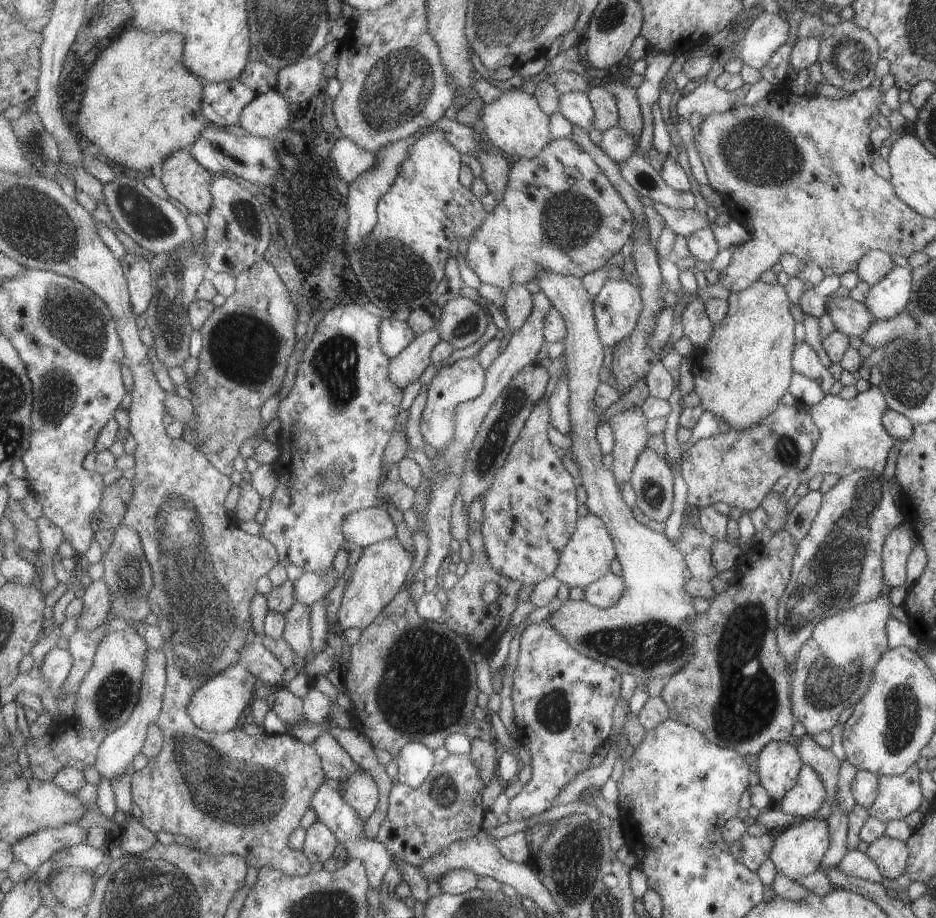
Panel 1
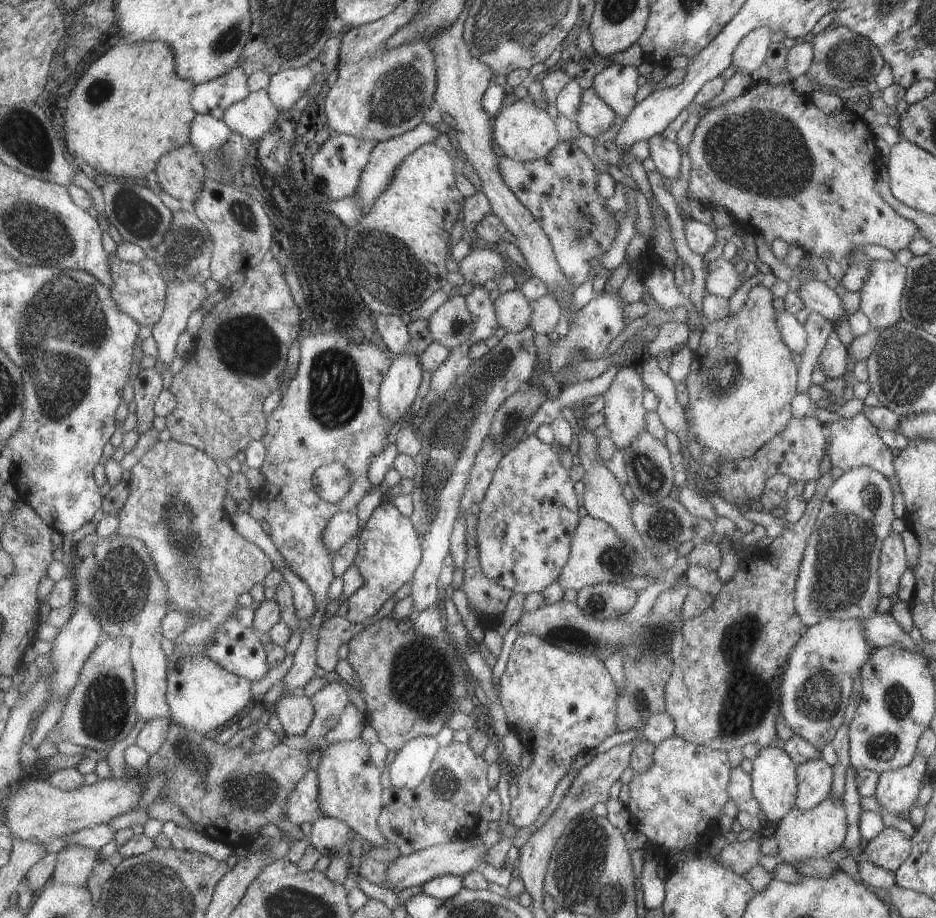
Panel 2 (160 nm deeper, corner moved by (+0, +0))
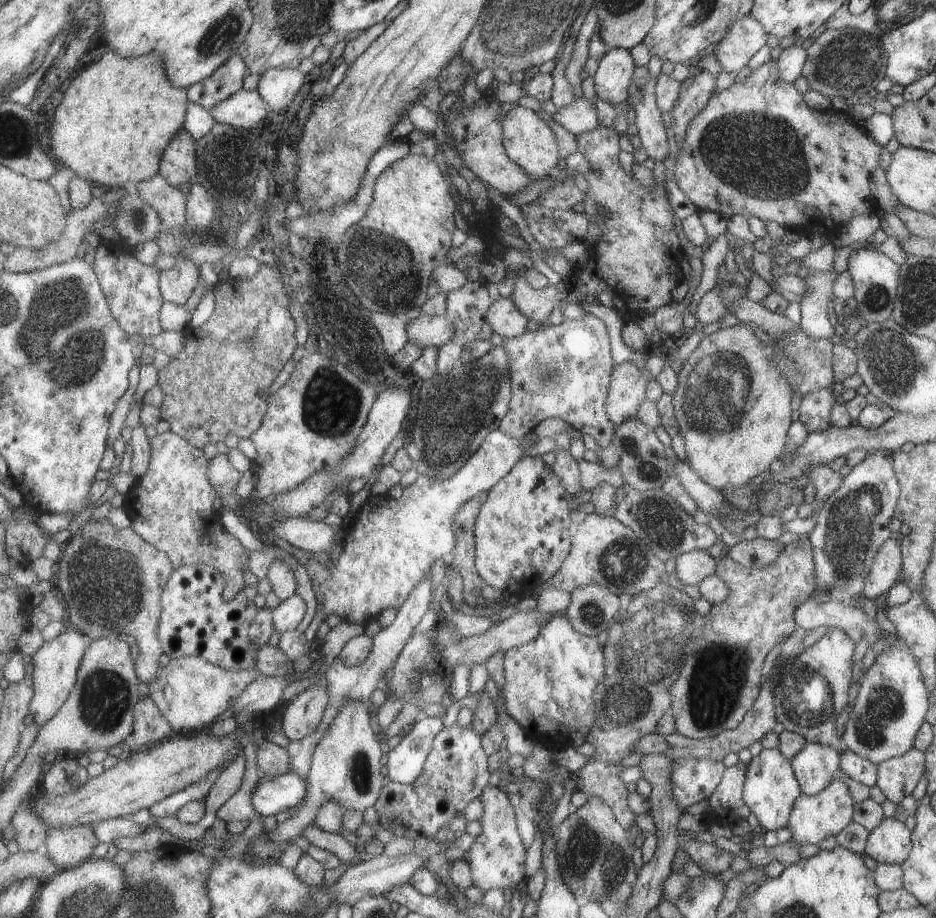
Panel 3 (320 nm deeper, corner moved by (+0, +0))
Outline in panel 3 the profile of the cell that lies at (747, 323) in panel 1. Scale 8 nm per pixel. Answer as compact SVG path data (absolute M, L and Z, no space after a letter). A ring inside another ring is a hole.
M738 322L729 328L714 331L699 341L699 346L684 362L680 372L677 374L677 385L672 396L673 407L675 408L673 414L676 422L679 424L680 434L685 440L685 458L687 458L689 464L695 469L695 472L699 474L699 478L719 492L729 490L729 488L745 486L753 476L757 476L757 474L761 474L764 470L770 469L778 458L781 458L784 453L788 452L787 430L791 426L791 420L795 420L796 408L792 407L792 400L795 396L792 394L788 382L783 378L782 374L779 374L779 371L774 366L768 344L757 340L743 323Z

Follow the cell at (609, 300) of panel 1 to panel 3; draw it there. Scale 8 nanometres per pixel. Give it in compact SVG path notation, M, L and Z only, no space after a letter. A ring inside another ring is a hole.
M589 315L584 319L566 319L560 325L546 323L534 331L525 331L521 336L503 338L501 344L509 355L512 377L510 410L500 427L507 436L521 439L525 434L530 434L543 420L559 417L581 433L590 434L601 449L613 445L614 432L618 426L608 415L606 400L610 393L614 365L609 332L599 318Z

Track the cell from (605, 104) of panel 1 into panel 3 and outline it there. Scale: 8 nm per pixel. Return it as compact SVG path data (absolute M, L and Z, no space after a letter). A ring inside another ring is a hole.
M587 98L575 99L570 105L558 109L552 117L573 134L581 134L599 127L596 102Z

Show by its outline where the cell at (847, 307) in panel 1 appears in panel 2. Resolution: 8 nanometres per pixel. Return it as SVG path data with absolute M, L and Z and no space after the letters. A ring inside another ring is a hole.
M812 279L802 281L795 292L807 311L819 313L834 326L837 326L839 318L846 317L839 295L822 281Z

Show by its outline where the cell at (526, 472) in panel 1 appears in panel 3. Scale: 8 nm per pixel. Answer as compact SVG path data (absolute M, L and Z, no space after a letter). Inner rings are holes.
M540 456L525 458L518 462L513 470L504 476L490 491L486 494L482 504L482 510L479 513L476 523L476 567L483 577L483 580L492 587L503 591L505 594L523 595L533 591L537 586L549 585L555 573L563 566L565 560L572 551L572 540L575 533L577 521L573 518L572 506L567 489L563 486L561 477L555 474L553 467L547 466Z

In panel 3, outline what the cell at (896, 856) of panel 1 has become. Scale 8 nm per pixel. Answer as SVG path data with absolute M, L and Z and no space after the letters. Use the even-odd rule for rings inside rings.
M894 817L884 819L868 832L864 854L875 862L900 865L909 858L909 830L903 822Z

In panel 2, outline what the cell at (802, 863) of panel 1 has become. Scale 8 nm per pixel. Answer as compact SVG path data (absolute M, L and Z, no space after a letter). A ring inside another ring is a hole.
M827 797L821 803L806 811L791 807L777 822L774 838L778 845L777 857L780 862L795 864L803 859L822 859L837 846L845 836L845 810L839 799Z

